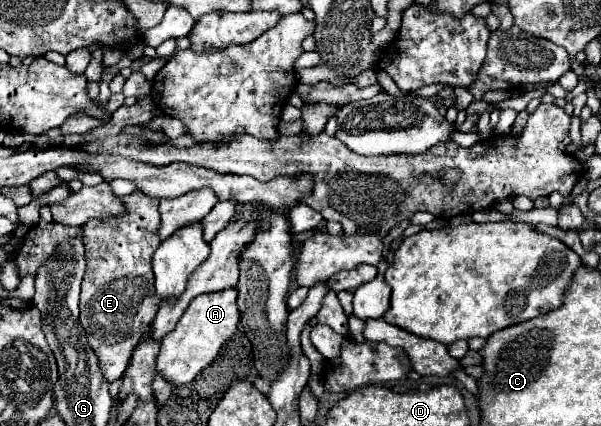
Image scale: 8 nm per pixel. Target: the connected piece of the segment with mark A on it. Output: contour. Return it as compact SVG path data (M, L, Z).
M234 289L198 295L196 299L192 299L190 307L180 317L174 331L170 331L170 335L162 339L160 353L156 357L156 375L162 375L174 387L190 383L204 367L208 367L214 361L220 347L238 329L238 321L240 321L240 311L236 305Z

